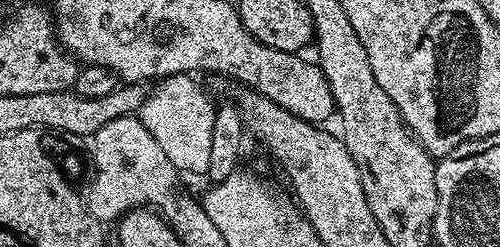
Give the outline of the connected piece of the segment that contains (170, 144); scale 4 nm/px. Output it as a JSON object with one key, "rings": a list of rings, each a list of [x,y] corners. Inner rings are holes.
{"rings":[[[189,73],[180,75],[167,76],[159,81],[159,84],[147,95],[144,106],[138,113],[140,121],[148,128],[152,136],[156,138],[160,147],[164,149],[164,153],[170,158],[172,164],[181,172],[186,174],[205,175],[207,173],[209,155],[212,148],[212,128],[215,124],[215,105],[211,103],[204,90],[194,80],[196,79]]]}

